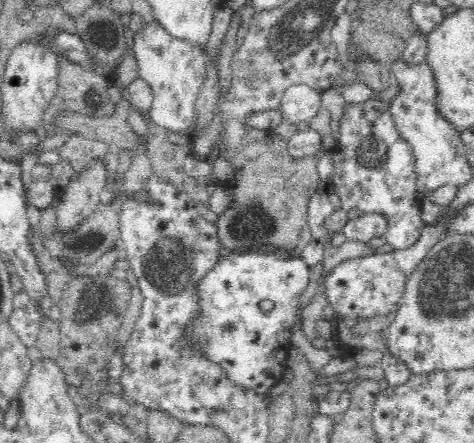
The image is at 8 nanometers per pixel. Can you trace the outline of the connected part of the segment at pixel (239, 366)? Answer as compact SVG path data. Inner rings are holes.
M232 252L224 258L218 258L209 270L196 280L193 288L196 293L197 316L185 324L184 334L181 335L185 348L196 353L196 357L204 357L204 360L218 365L236 388L265 396L272 386L286 378L285 362L291 345L292 326L296 322L298 304L301 304L299 298L310 280L309 274L308 264L301 256L280 256L274 252ZM262 300L274 302L273 308L267 313L260 310L259 304Z

